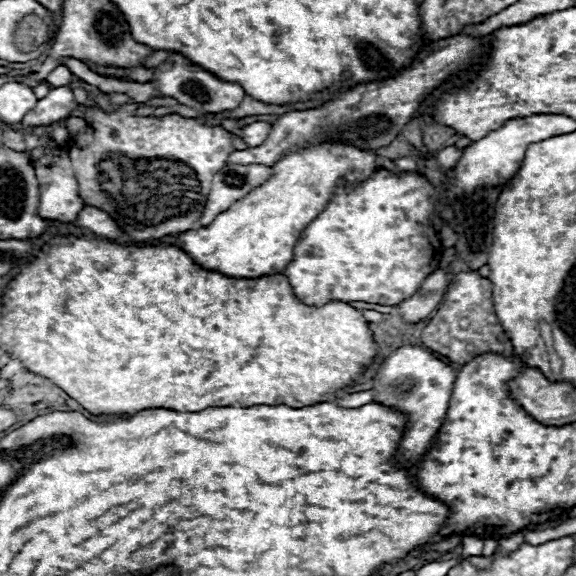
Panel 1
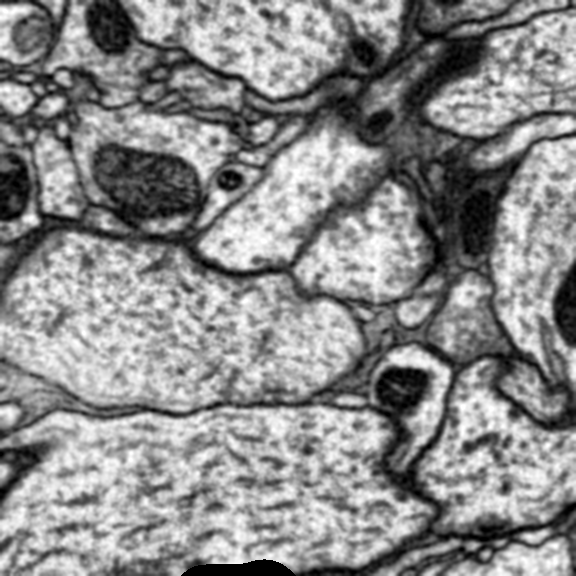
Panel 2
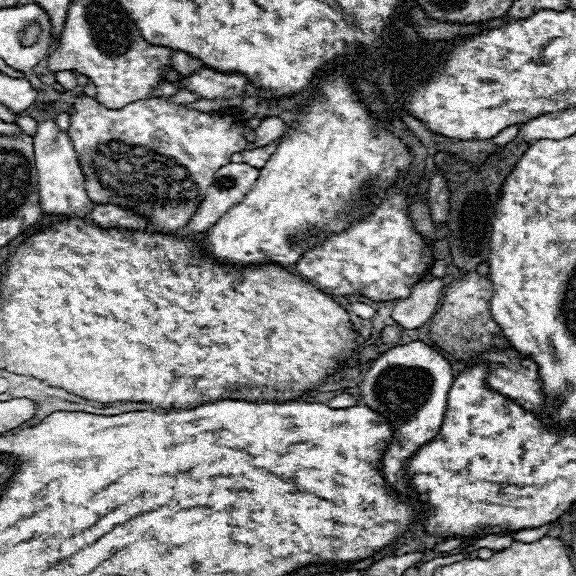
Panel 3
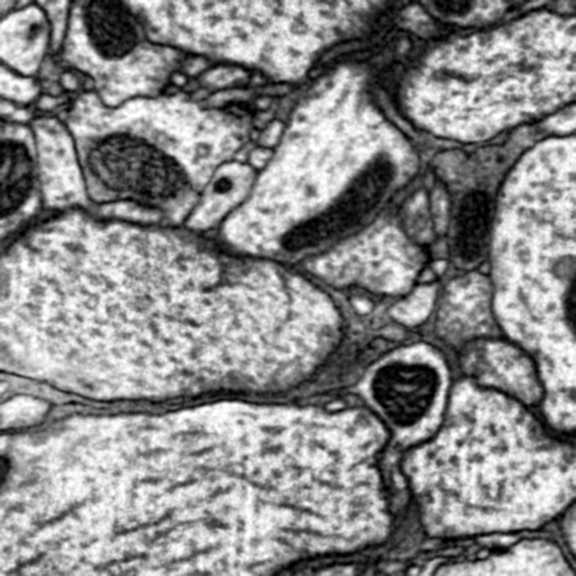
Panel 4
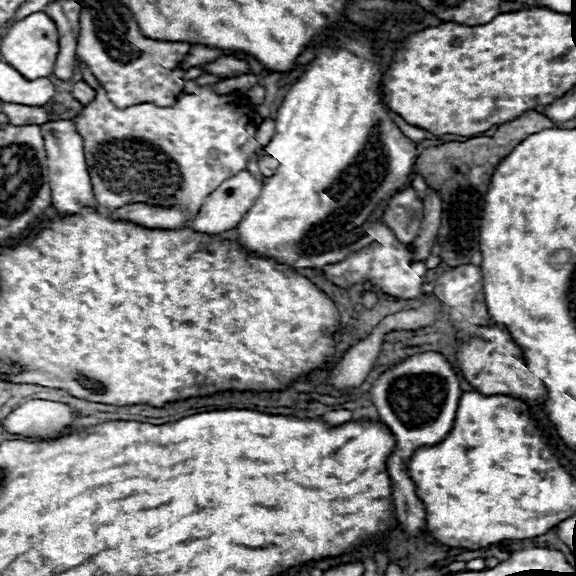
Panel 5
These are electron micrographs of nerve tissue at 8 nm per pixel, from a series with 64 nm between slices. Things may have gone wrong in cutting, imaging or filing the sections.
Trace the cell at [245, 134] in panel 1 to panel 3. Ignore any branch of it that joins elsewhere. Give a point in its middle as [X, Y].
[271, 129]

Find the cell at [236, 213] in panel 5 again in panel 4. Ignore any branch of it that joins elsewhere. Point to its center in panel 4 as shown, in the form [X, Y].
[231, 185]

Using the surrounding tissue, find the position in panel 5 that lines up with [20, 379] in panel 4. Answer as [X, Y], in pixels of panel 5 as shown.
[29, 385]

